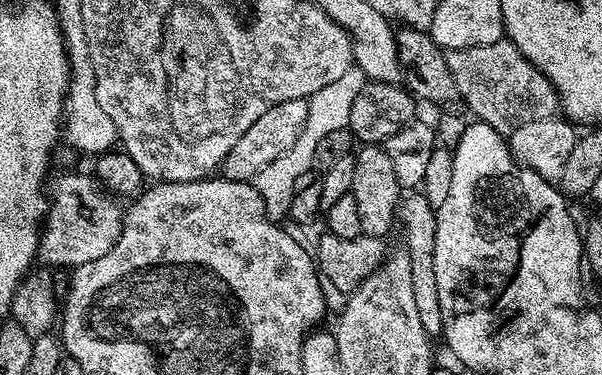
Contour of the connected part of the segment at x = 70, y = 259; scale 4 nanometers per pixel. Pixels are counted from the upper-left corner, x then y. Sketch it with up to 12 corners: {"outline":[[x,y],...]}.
{"outline":[[91,175],[50,180],[39,263],[110,254],[125,209]]}

